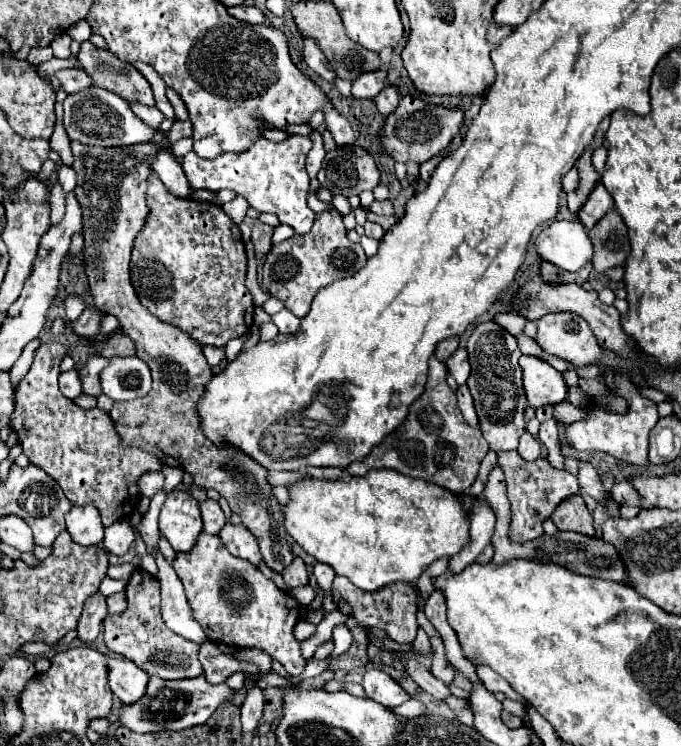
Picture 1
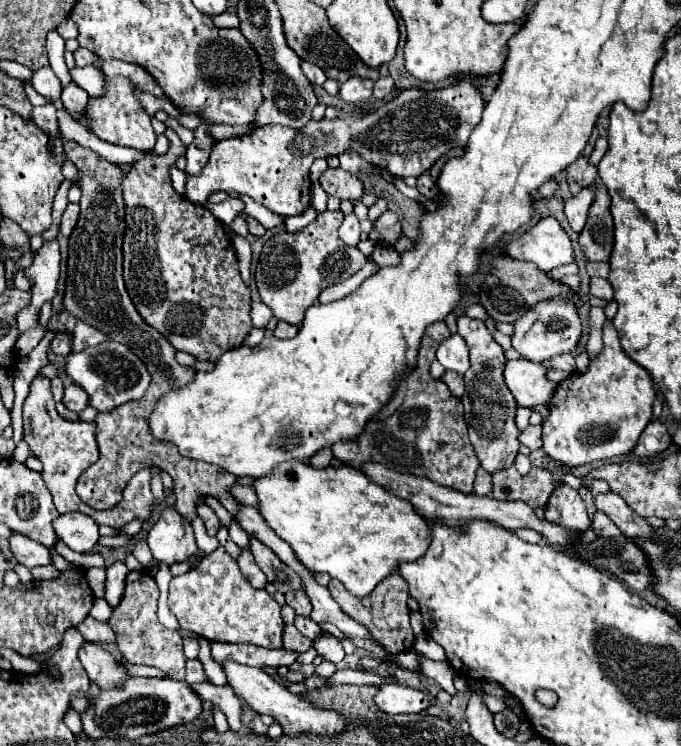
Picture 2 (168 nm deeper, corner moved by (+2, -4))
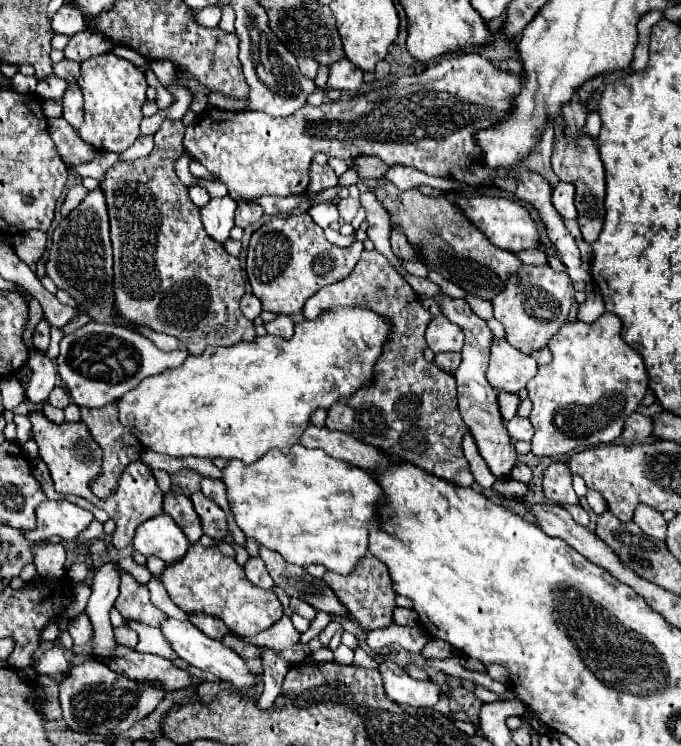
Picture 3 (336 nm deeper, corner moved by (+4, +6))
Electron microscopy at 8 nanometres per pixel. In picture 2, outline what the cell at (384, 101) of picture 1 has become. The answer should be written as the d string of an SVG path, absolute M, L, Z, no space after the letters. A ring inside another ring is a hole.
M387 74L387 76L383 76L383 78L379 78L379 80L375 82L375 92L373 92L373 96L375 96L377 100L391 100L391 90L393 90L393 78Z

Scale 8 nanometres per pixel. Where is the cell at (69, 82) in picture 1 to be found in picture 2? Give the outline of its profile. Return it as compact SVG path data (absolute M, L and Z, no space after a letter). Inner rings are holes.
M73 82L67 84L63 88L63 94L61 94L61 102L63 102L65 110L73 116L73 120L79 120L83 116L83 110L87 106L87 98L89 98L89 94Z

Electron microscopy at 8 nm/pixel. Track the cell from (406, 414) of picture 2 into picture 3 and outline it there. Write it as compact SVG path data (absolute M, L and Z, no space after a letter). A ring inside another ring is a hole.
M363 250L361 260L345 280L329 284L313 294L305 302L303 316L315 318L321 310L347 304L373 308L391 320L393 330L383 356L373 368L373 384L361 388L349 402L335 404L327 412L327 428L351 434L389 458L411 462L453 484L471 486L475 480L469 462L461 452L461 440L469 430L455 406L455 378L439 370L433 362L429 364L423 360L423 350L427 348L425 328L429 326L429 320L433 320L429 310L423 308L415 290L377 250Z

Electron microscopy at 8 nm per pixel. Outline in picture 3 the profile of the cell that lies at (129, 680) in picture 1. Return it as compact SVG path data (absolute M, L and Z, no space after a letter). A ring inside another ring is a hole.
M79 614L79 616L75 616L75 618L71 620L71 624L69 624L69 634L71 634L71 638L73 638L75 644L87 644L87 642L91 640L93 628L91 628L91 624L89 624L87 614Z

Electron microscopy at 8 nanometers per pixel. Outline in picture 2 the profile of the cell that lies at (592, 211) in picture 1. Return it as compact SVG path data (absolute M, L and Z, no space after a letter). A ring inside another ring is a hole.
M581 190L575 196L569 196L565 200L565 216L569 220L569 226L573 228L573 232L581 232L587 220L587 210L593 202L593 190Z

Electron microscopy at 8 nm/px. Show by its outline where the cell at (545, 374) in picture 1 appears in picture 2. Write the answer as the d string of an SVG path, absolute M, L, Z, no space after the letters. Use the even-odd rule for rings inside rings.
M525 358L507 360L503 378L519 406L547 404L547 398L555 392L555 384L545 376L545 366L527 362Z

